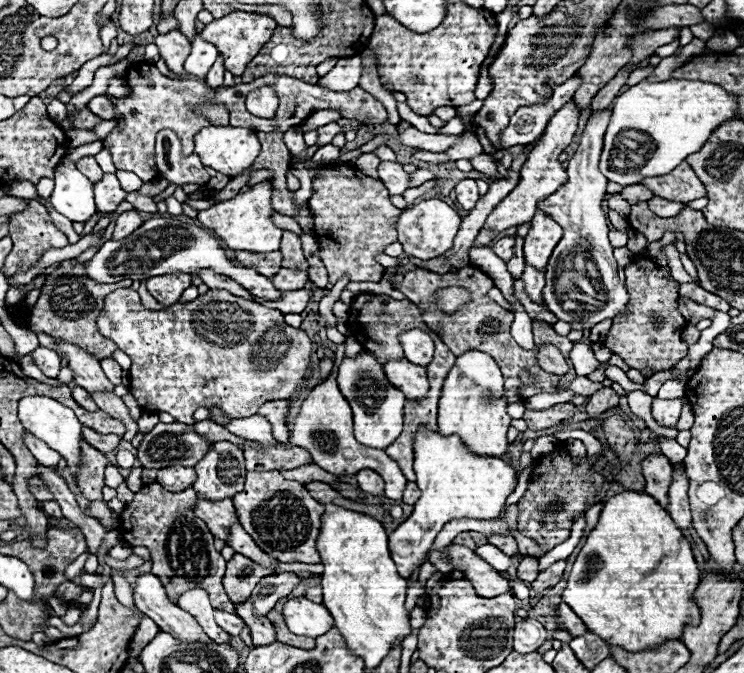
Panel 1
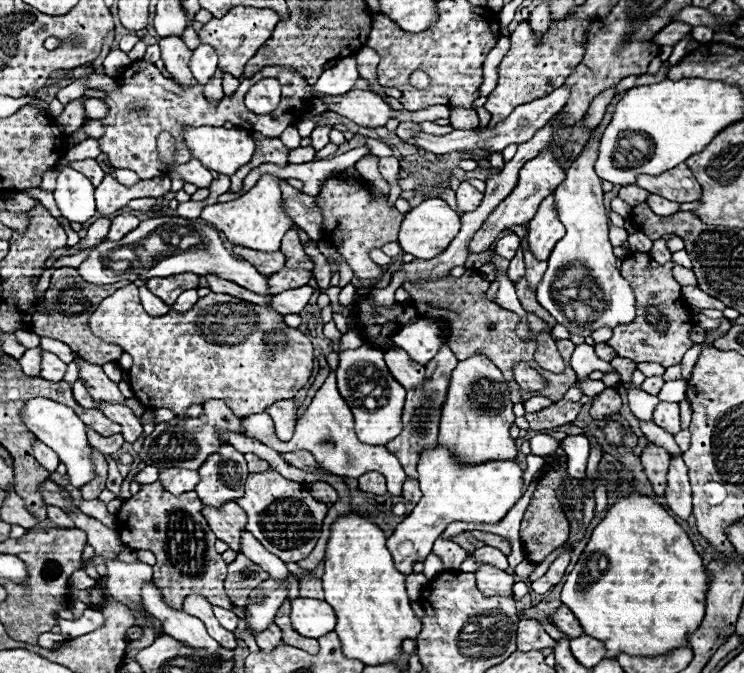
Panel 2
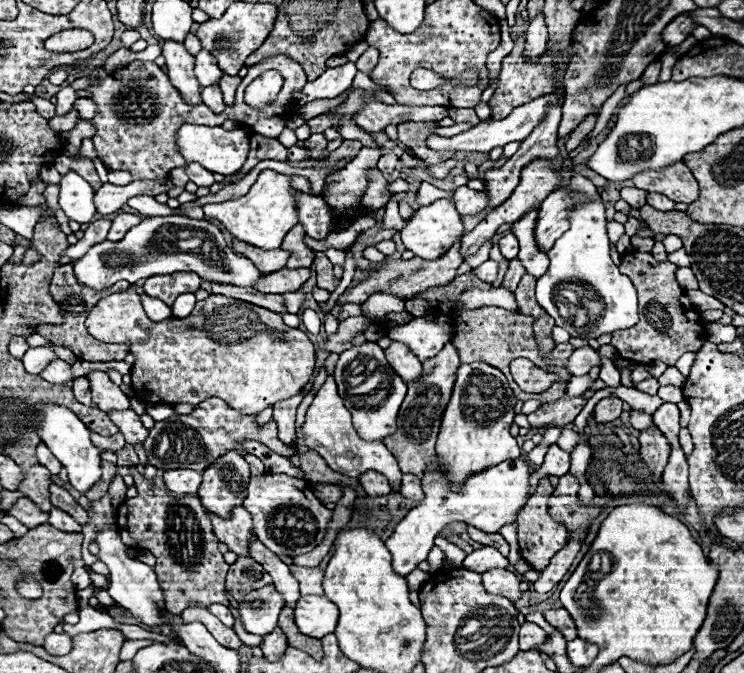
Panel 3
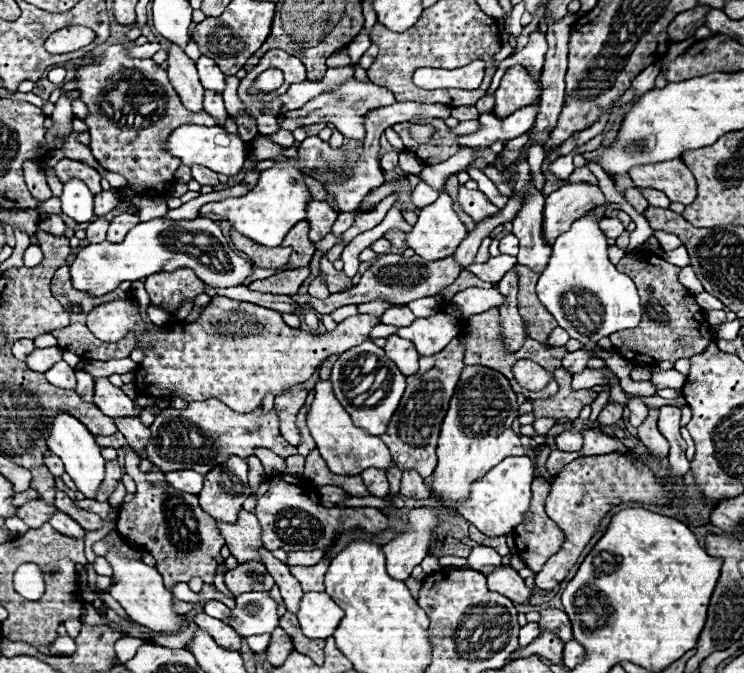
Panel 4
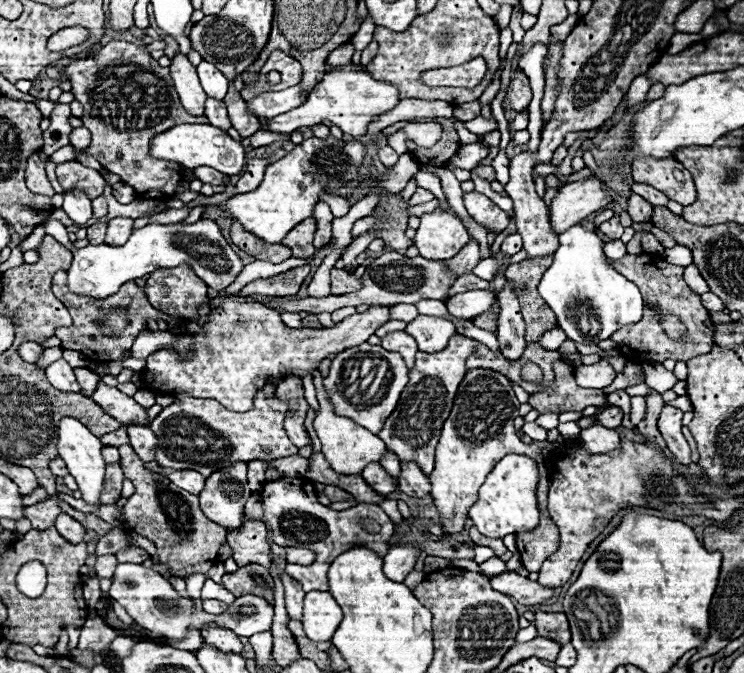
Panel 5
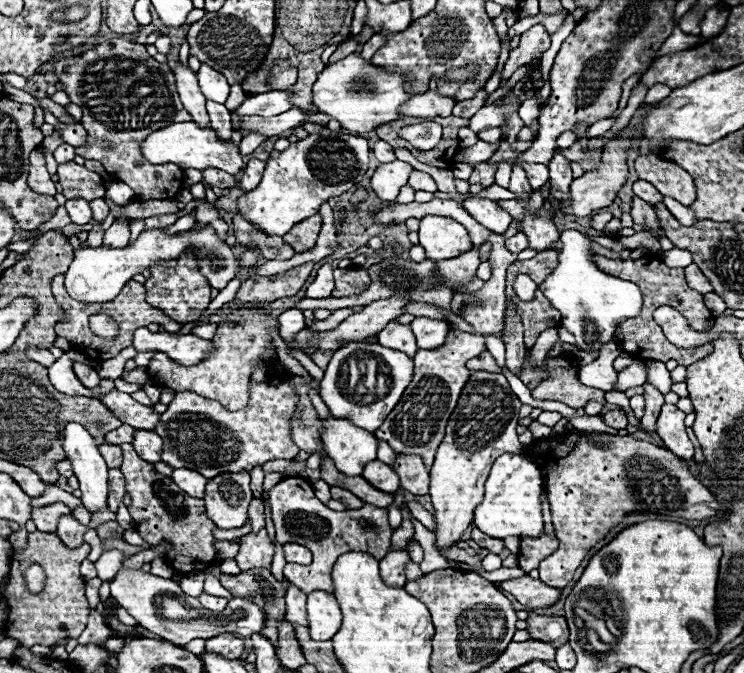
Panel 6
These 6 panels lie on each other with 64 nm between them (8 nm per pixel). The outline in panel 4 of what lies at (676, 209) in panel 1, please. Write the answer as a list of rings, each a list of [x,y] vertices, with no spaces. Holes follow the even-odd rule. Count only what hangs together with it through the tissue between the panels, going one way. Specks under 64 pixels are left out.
[[[640,188],[644,198],[650,202],[650,206],[656,206],[656,208],[668,208],[670,206],[670,200],[658,192],[658,190],[652,190],[652,188]]]

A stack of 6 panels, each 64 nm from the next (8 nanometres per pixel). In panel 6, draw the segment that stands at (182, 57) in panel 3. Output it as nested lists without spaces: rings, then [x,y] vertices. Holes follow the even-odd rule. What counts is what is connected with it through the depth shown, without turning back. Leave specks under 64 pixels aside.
[[[182,62],[176,64],[174,68],[174,76],[176,76],[176,88],[180,94],[180,100],[184,104],[184,108],[190,112],[190,116],[194,118],[196,124],[200,124],[202,128],[210,126],[208,114],[206,114],[206,98],[200,92],[198,80],[196,80],[196,72],[192,72],[188,66],[184,66]]]

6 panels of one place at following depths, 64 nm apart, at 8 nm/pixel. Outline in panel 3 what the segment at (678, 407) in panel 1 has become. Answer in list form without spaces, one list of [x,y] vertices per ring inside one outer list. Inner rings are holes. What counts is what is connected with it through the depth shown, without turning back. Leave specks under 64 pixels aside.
[[[662,404],[654,414],[652,414],[654,424],[662,430],[662,434],[668,438],[672,446],[678,444],[678,430],[680,430],[680,410],[676,404]]]

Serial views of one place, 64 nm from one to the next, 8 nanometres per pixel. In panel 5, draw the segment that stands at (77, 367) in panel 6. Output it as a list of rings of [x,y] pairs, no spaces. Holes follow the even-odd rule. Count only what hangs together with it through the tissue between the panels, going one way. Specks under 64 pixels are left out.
[[[74,368],[74,372],[76,372],[76,378],[78,378],[78,384],[80,384],[82,394],[90,398],[92,392],[96,390],[98,382],[100,382],[100,376],[94,374],[94,372],[88,370],[88,368]]]

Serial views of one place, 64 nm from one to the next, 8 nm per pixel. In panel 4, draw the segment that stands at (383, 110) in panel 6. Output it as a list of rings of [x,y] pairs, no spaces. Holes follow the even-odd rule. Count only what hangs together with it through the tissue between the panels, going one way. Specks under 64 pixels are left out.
[[[350,78],[346,84],[342,84],[340,88],[336,88],[330,94],[322,94],[316,96],[314,100],[310,100],[308,104],[304,104],[304,108],[300,110],[292,110],[292,112],[284,112],[278,116],[278,124],[282,130],[296,130],[308,124],[318,124],[318,122],[330,122],[336,126],[336,130],[350,140],[364,140],[365,128],[362,128],[364,116],[368,110],[378,108],[378,106],[388,106],[396,102],[394,94],[388,88],[376,86],[372,82],[358,82],[356,78]]]

